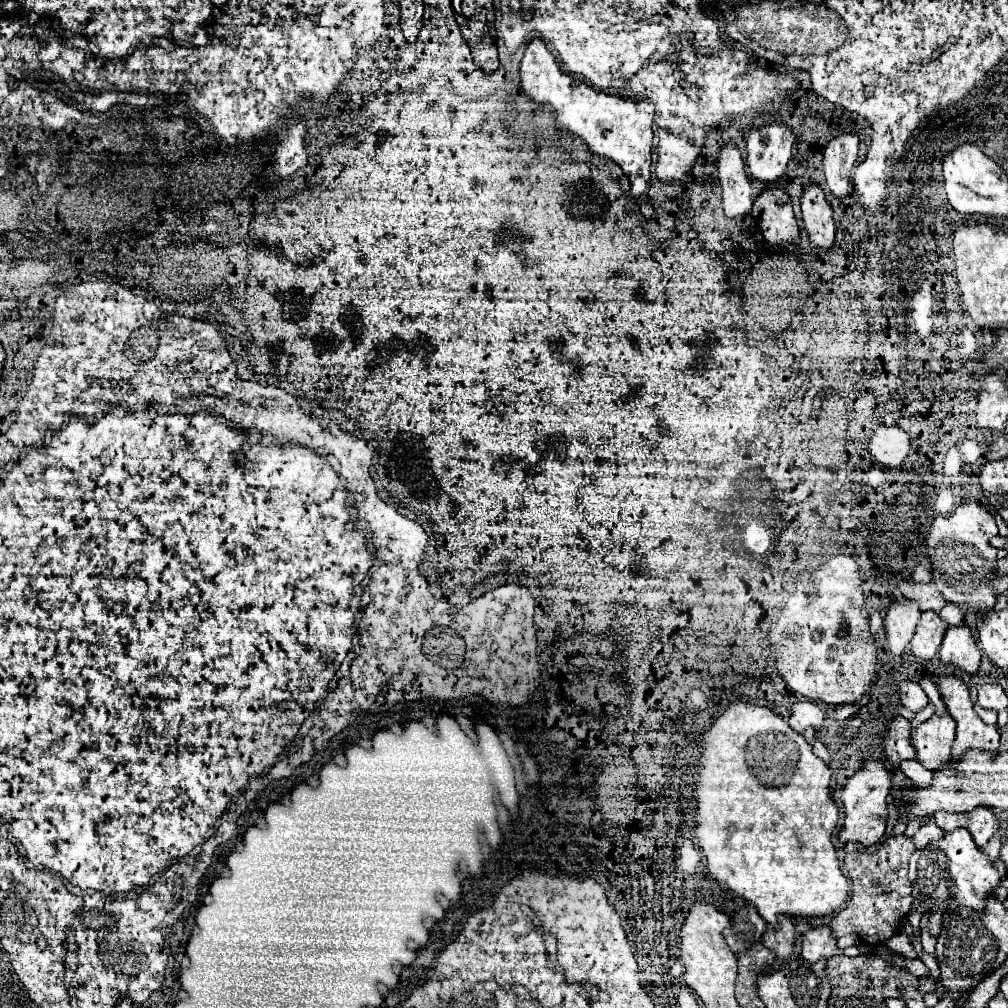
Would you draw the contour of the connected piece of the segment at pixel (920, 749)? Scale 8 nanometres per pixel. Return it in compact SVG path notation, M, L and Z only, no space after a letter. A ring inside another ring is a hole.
M934 715L928 721L924 721L920 727L912 731L912 741L918 753L918 761L926 767L936 771L940 765L950 761L950 749L952 749L952 737L956 723L952 717L946 715Z

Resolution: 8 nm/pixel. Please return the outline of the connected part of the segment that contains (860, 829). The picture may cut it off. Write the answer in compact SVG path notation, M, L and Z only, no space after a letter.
M872 755L866 757L862 767L854 771L854 775L848 779L842 791L842 803L844 803L844 827L840 831L840 843L848 845L874 845L878 843L884 833L886 833L886 821L888 821L888 811L886 811L886 801L892 789L892 773L884 767L882 761L876 761Z

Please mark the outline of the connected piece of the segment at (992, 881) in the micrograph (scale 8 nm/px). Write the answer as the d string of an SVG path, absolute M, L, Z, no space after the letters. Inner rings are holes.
M956 829L938 841L932 841L924 849L914 851L910 859L910 881L914 885L914 909L920 917L928 915L928 929L932 937L940 935L942 917L952 907L964 905L974 911L984 909L988 895L1000 885L1000 873L986 855L976 847L972 835L966 829Z

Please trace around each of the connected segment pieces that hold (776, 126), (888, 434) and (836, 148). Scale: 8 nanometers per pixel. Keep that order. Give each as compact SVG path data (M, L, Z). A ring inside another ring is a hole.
M780 121L754 129L746 141L746 163L752 177L762 185L776 185L792 157L792 143L792 131Z
M878 427L870 441L872 457L886 465L898 467L910 453L910 435L900 427Z
M840 135L834 137L824 149L824 175L830 193L836 199L842 199L848 193L852 167L858 157L858 137Z

